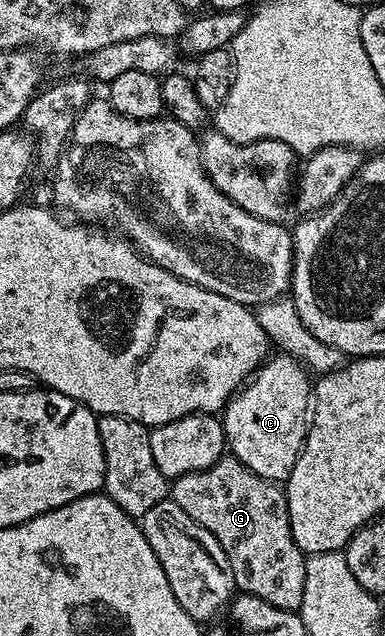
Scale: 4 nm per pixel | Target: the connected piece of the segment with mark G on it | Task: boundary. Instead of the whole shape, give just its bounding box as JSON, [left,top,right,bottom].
[171,456,307,611]

